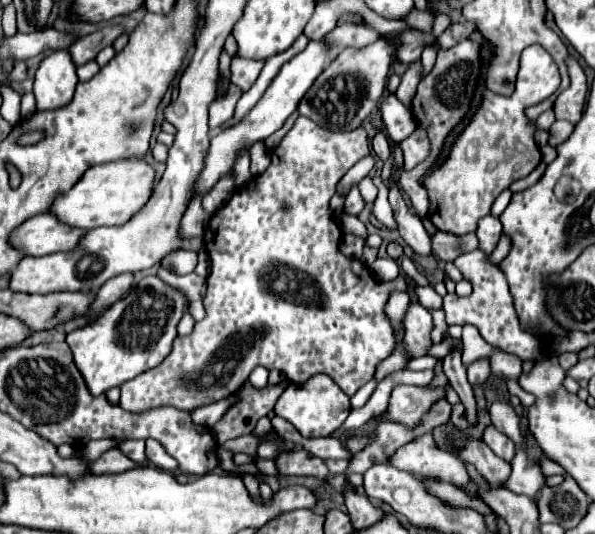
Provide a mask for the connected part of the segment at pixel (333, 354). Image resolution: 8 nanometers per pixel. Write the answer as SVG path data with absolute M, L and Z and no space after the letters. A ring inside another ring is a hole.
M307 117L297 119L293 129L273 149L269 169L241 185L223 209L215 211L209 219L205 249L211 259L211 273L203 299L207 317L195 323L193 333L173 341L171 355L159 367L131 379L131 383L123 383L119 407L129 413L145 413L157 407L175 407L191 413L195 407L217 403L237 393L255 367L277 369L293 383L305 383L315 373L327 373L349 397L373 379L377 363L395 345L393 329L383 311L385 301L393 289L407 291L407 283L399 275L387 287L379 287L363 263L345 257L339 251L341 229L329 209L329 201L337 193L337 183L365 155L369 155L369 137L363 127L343 133L327 131ZM223 351L231 351L233 365L223 367L219 357ZM207 369L211 373L215 371L213 385L199 387L197 379Z

